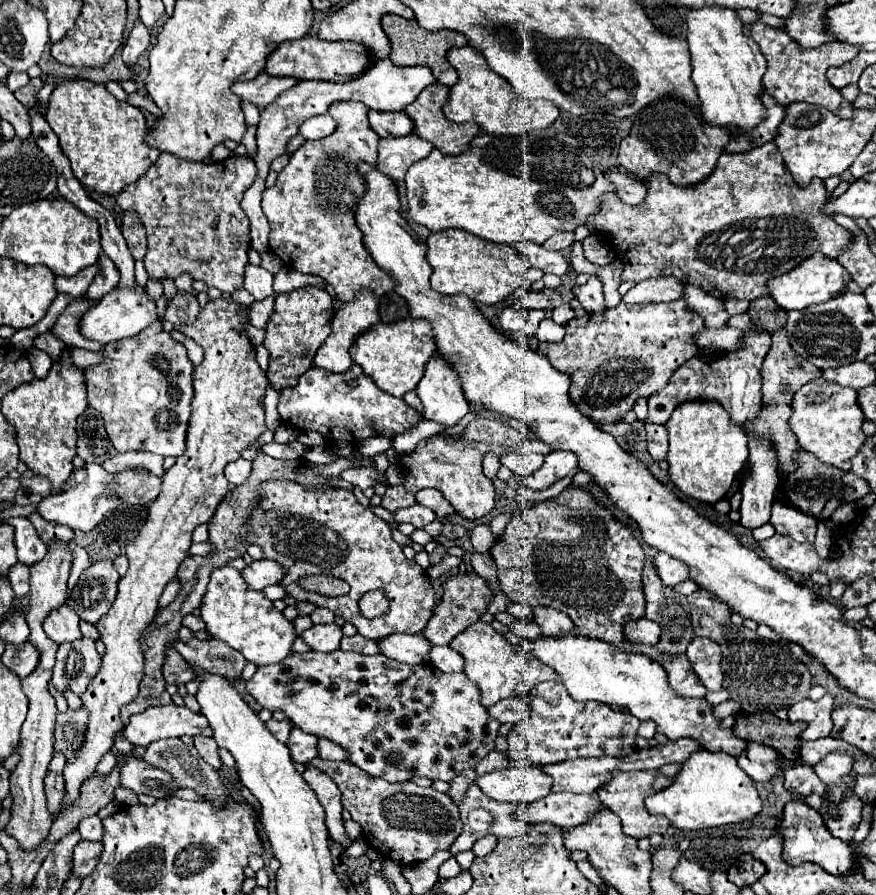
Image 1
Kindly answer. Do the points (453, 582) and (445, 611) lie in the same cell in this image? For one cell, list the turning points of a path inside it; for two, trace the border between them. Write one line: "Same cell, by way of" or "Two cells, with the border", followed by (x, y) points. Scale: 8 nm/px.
Same cell, by way of (448, 601)

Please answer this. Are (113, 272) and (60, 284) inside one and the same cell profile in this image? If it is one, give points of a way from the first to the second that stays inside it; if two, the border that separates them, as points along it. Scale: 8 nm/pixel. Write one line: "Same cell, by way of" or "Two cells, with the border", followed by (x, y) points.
Two cells, with the border (85, 296), (87, 289), (93, 282), (95, 275), (98, 273), (98, 264)

